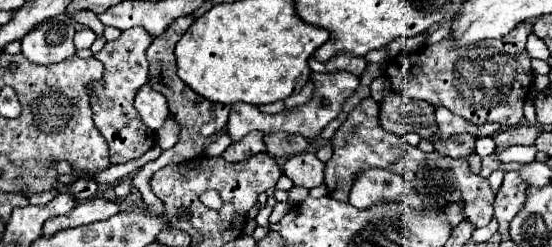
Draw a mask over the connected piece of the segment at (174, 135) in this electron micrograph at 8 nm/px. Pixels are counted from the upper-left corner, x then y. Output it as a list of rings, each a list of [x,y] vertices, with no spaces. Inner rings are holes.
[[[168,117],[164,127],[158,131],[158,145],[162,149],[170,149],[170,145],[174,145],[176,141],[178,141],[178,123],[174,123],[172,117]]]

